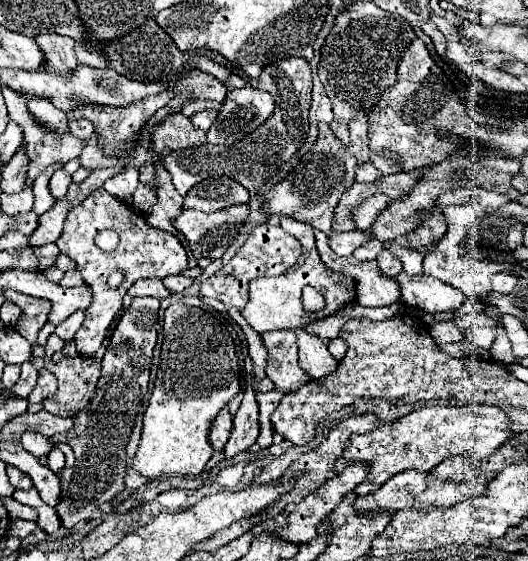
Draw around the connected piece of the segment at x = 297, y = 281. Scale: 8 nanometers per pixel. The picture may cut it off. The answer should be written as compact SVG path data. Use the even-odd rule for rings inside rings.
M287 215L279 217L279 221L281 221L279 225L283 231L291 233L293 237L297 237L301 241L303 253L301 253L301 259L287 273L277 275L277 277L253 279L253 283L249 285L249 303L245 305L245 309L241 313L247 319L247 323L259 333L265 333L271 329L295 329L307 325L309 320L302 305L302 291L305 285L313 285L325 299L325 308L321 310L320 315L319 313L315 315L315 319L331 315L331 311L343 307L346 303L354 302L356 299L357 282L343 273L327 269L325 263L321 261L317 247L315 247L313 227L309 223L301 223L301 221L287 217Z

